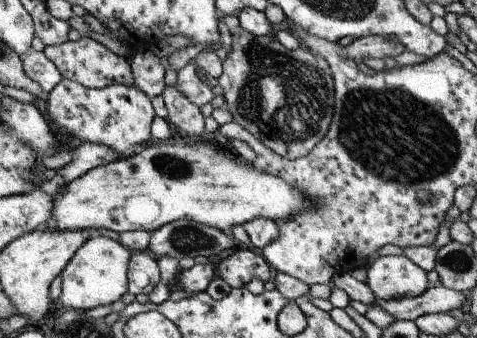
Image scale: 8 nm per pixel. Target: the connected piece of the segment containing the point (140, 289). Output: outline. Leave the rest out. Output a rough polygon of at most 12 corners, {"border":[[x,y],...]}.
{"border":[[131,252],[128,291],[149,294],[160,281],[157,258]]}

